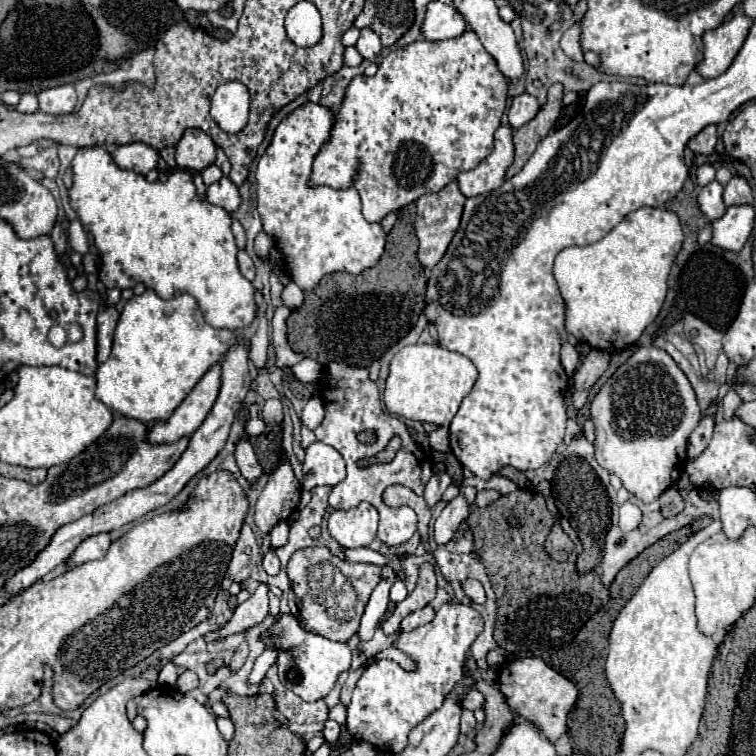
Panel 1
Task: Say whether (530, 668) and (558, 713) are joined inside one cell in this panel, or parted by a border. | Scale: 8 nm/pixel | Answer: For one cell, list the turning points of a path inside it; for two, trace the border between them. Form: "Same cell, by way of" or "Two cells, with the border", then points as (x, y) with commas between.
Same cell, by way of (561, 707)

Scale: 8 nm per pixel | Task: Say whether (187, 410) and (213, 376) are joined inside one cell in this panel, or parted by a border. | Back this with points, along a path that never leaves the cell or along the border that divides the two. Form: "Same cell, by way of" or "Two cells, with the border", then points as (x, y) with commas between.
Same cell, by way of (188, 410)

